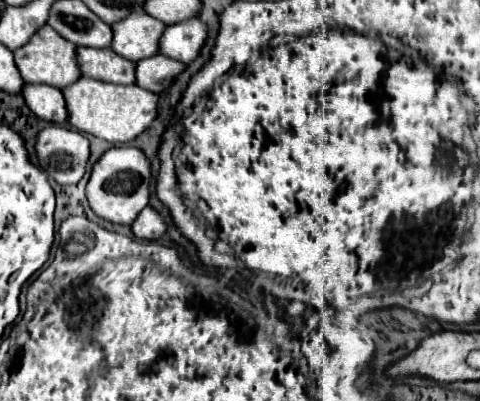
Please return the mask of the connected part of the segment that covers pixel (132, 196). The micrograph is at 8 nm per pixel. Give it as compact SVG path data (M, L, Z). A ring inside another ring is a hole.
M112 147L94 165L90 181L86 185L86 193L90 207L96 215L112 223L132 225L138 213L150 201L150 185L152 185L152 165L146 153L138 147Z

